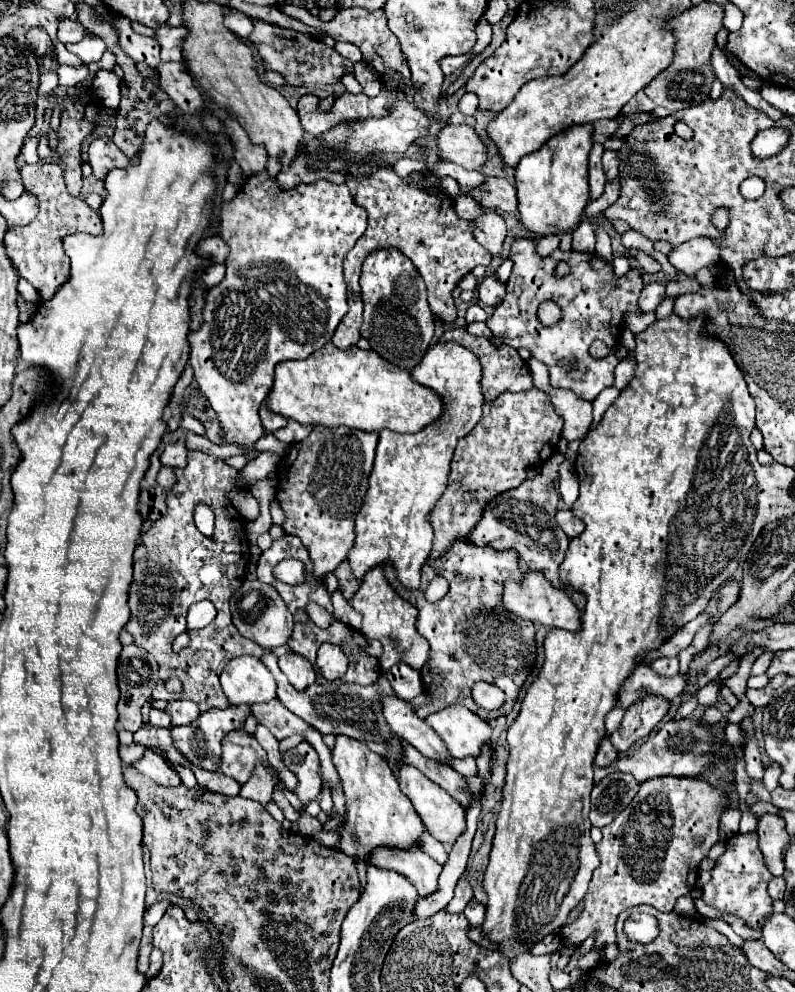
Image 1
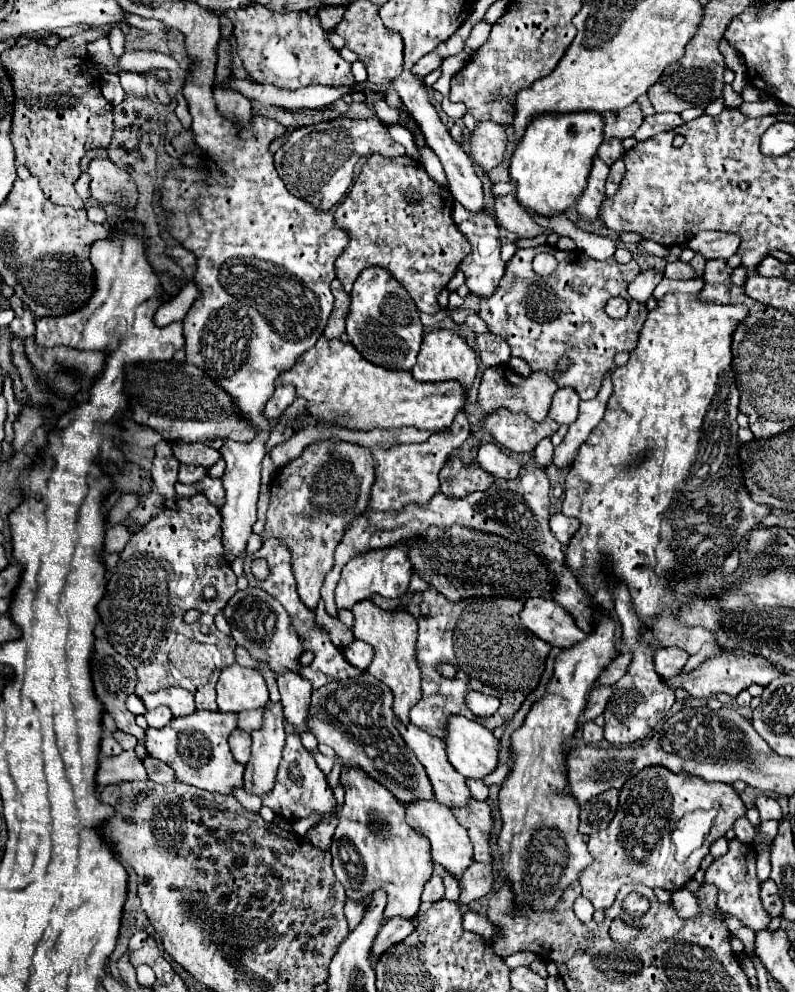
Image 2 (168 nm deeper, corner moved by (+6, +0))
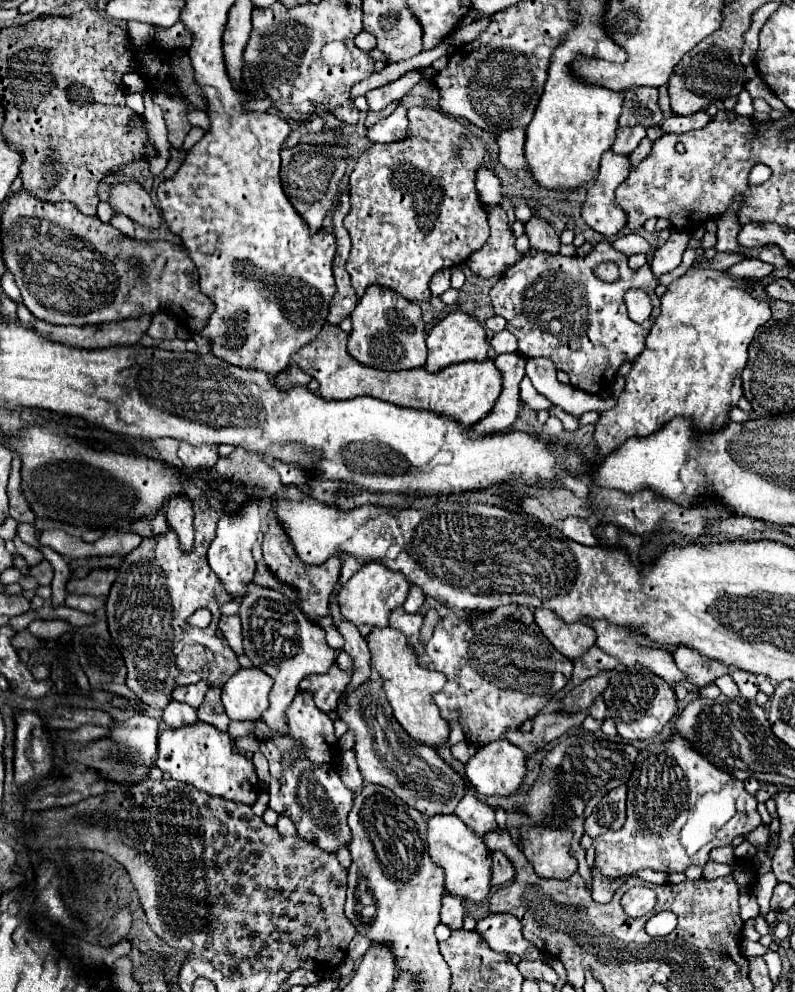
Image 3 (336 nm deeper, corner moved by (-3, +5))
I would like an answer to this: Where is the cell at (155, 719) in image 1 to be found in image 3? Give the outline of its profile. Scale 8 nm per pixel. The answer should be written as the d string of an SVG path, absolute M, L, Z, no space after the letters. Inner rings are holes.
M171 702L165 710L163 710L163 722L167 726L189 726L189 724L197 724L199 718L197 718L197 710L191 708L189 704L183 704L183 702Z

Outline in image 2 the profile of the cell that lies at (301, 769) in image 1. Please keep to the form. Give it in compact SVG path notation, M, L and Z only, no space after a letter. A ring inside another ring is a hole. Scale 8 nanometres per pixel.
M288 735L284 751L282 751L278 775L276 775L276 785L266 797L262 797L262 805L270 807L276 815L286 817L290 821L298 821L310 815L312 811L322 813L322 819L324 819L330 815L330 811L334 811L336 799L332 789L328 787L326 775L320 771L320 767L316 765L314 757L306 751L306 747L300 743L298 735Z

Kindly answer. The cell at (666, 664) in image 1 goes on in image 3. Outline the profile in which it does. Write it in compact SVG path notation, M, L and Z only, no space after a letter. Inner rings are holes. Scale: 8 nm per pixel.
M677 648L673 658L677 668L687 676L687 682L697 688L709 686L715 678L729 674L729 668L725 664L707 660L705 656L699 656L699 652L691 652L689 648Z

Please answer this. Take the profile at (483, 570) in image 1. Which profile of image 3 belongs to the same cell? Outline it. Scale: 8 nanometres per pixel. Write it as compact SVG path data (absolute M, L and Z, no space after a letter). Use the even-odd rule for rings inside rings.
M431 598L425 600L417 614L407 614L401 608L391 614L393 628L409 638L419 662L445 674L447 682L433 694L433 700L441 716L449 722L457 720L463 726L467 742L475 746L499 740L507 728L519 728L525 720L533 718L569 682L573 672L571 660L555 652L551 642L541 636L531 612L519 614L517 608L513 614L489 614L483 618L493 622L477 626L479 622L467 622ZM431 608L439 612L441 622L433 628L431 640L421 648L419 628Z

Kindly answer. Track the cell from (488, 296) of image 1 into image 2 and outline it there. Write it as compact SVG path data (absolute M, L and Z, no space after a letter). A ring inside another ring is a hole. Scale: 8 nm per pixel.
M458 203L454 205L454 221L456 221L458 229L462 231L462 235L468 237L468 241L472 245L472 253L460 265L460 269L466 275L466 285L468 285L470 293L474 293L478 297L490 297L490 293L494 293L498 289L498 283L504 275L504 263L500 259L498 223L486 211L482 211L482 217L470 217L470 213L466 213L466 209L462 209L462 205L458 205Z

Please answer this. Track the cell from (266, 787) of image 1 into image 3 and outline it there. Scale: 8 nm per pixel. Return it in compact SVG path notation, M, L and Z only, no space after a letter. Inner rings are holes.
M251 586L249 594L243 598L243 604L239 606L239 618L243 624L245 656L253 662L255 668L263 670L275 680L269 694L271 706L263 712L263 722L267 722L269 728L275 728L281 734L285 734L287 724L283 716L297 694L299 680L303 680L303 676L309 676L309 674L327 672L327 668L331 668L331 664L335 664L337 660L337 650L333 650L325 642L323 628L319 628L317 624L311 624L291 598L271 588Z

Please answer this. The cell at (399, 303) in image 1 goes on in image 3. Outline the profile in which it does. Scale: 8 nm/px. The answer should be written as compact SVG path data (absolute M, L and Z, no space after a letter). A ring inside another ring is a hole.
M371 286L351 312L351 322L353 330L349 334L347 352L359 360L359 364L379 370L411 370L425 366L427 334L421 310L415 302L403 300L397 292L389 292L389 288Z

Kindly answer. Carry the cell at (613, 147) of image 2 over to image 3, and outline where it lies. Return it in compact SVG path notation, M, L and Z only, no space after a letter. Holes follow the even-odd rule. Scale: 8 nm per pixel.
M627 126L627 128L617 128L617 138L613 144L615 154L625 154L629 156L639 142L645 138L645 128L643 126Z

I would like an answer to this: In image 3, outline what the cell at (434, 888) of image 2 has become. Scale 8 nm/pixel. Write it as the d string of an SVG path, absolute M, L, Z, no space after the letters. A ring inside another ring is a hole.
M443 896L443 906L441 906L441 922L449 926L449 930L459 930L463 928L463 904L459 898L453 896Z

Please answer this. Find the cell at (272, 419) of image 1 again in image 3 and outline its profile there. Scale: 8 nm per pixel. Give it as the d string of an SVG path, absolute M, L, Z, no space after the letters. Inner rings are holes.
M289 364L289 368L285 368L279 376L275 376L275 384L281 388L281 390L287 390L289 386L293 384L301 384L301 386L307 386L311 382L311 376L309 374L303 374L301 368L297 364Z

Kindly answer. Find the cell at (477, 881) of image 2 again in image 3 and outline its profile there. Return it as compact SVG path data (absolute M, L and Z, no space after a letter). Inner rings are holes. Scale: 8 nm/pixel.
M493 852L491 856L493 856L493 880L491 880L491 884L493 886L507 884L515 876L515 868L513 868L511 860L503 852Z

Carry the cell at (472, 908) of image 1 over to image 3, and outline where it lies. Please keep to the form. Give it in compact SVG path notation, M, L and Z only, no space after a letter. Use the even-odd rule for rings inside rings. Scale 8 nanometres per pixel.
M489 914L477 922L477 932L495 952L515 954L523 960L543 960L541 950L535 948L529 940L523 940L521 924L511 914Z

